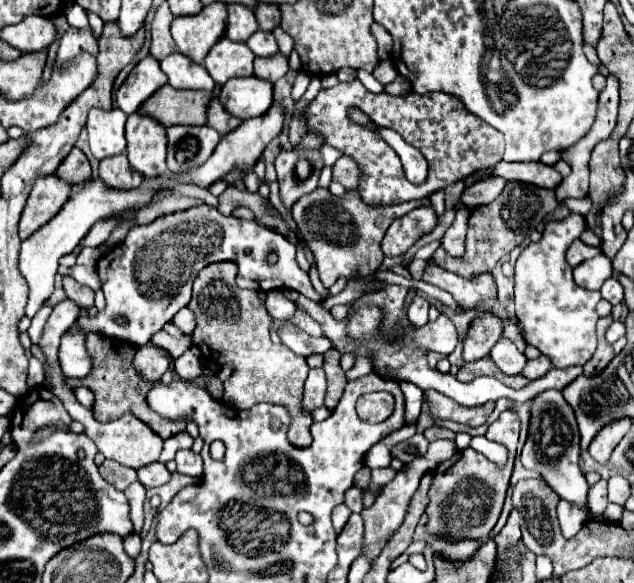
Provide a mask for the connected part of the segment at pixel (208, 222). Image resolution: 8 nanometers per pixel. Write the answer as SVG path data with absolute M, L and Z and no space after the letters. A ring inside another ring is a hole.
M207 204L189 208L189 210L183 210L183 212L173 212L169 216L157 218L151 224L133 226L129 230L129 234L125 236L125 240L111 250L111 260L109 260L107 268L101 268L101 260L97 262L97 274L99 274L101 284L103 284L107 306L95 318L79 322L79 326L81 326L79 334L77 332L73 332L73 334L65 332L63 334L61 348L59 348L59 362L61 362L63 374L69 376L69 378L83 378L85 374L89 374L91 360L85 352L85 338L83 338L87 332L99 330L99 332L115 336L115 338L125 338L125 340L129 340L131 344L137 344L137 346L147 344L149 338L163 328L163 324L167 324L181 308L185 308L189 304L191 284L193 284L193 278L199 274L199 270L205 268L209 262L221 262L221 260L237 262L237 266L239 266L237 286L243 288L243 290L269 292L269 290L291 288L291 290L297 290L297 292L313 298L313 300L321 300L321 296L311 286L307 272L303 272L295 262L295 246L285 236L281 236L279 232L269 230L255 220L249 222L249 220L239 220L239 218L233 218L233 216L221 216L217 212L217 208L207 206ZM269 246L273 246L277 256L279 256L277 264L273 264L273 266L269 266L265 262ZM247 248L251 250L249 256L245 254Z

